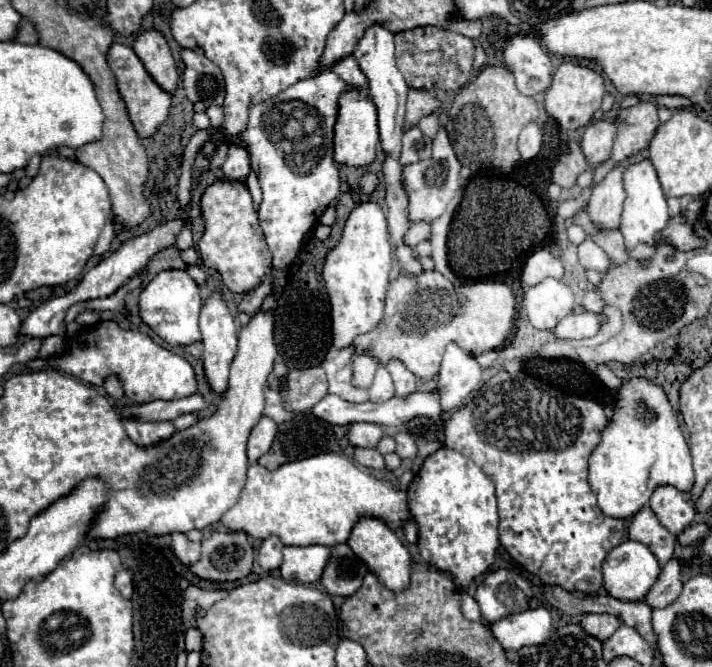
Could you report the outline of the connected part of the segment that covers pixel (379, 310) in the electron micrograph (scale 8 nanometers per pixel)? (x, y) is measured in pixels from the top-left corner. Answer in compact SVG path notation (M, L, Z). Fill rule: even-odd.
M372 201L360 203L348 215L342 241L326 255L326 263L322 271L326 291L330 297L330 305L332 305L332 313L330 313L332 315L332 347L336 349L348 347L354 341L354 337L358 337L360 333L368 333L378 325L384 313L384 297L388 289L390 269L392 269L392 245L388 241L386 215L378 203L372 203Z

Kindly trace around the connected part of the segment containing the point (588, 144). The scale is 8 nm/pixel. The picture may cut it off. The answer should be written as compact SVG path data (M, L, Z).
M608 119L596 121L584 129L582 151L588 159L588 163L592 163L592 167L598 167L600 163L604 163L610 157L614 135L616 135L614 119L612 121L608 121Z

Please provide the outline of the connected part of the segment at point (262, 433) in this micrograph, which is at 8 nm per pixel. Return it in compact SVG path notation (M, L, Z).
M262 415L262 419L252 427L252 433L248 439L248 461L250 463L256 463L258 457L262 457L270 449L276 431L278 431L278 425L274 423L274 419Z

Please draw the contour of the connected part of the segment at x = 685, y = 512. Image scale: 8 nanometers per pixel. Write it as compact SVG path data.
M658 485L650 497L650 509L656 513L660 523L674 535L682 533L688 525L692 525L696 511L672 485Z

